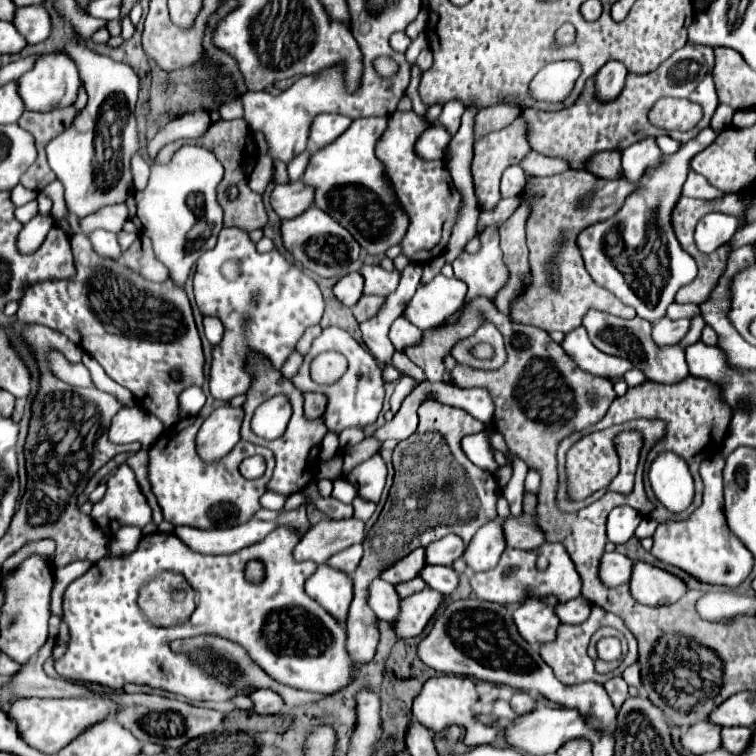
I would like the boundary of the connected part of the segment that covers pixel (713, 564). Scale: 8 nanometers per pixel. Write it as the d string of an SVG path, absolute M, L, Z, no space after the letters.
M714 456L704 460L700 466L700 476L704 480L704 502L700 508L692 512L686 520L662 522L654 532L652 554L664 564L678 566L688 574L696 576L706 584L722 584L722 586L740 586L744 578L750 574L754 566L752 552L736 538L724 518L724 458Z

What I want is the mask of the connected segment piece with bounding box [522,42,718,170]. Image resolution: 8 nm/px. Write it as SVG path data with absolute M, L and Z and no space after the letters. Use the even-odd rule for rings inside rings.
M688 42L684 48L676 50L664 64L658 66L658 70L648 74L628 74L626 88L622 94L608 104L600 104L594 96L594 80L590 78L580 94L580 98L562 110L546 112L538 108L526 108L522 112L524 120L530 126L530 144L536 152L544 156L556 156L568 162L572 170L586 170L588 160L604 150L616 150L622 152L636 140L642 140L646 136L672 136L680 142L692 140L700 130L710 126L710 118L718 106L718 96L714 90L712 80L712 64L714 64L714 48L712 46L696 46L694 42ZM672 96L672 98L686 98L690 102L696 102L702 106L704 116L700 124L696 124L688 132L666 132L648 122L648 112L654 106L656 100Z

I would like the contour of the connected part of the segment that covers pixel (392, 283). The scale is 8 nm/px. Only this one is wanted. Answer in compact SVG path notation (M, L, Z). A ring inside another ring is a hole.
M362 266L360 274L364 276L364 294L388 296L400 282L400 272L388 272L382 266Z

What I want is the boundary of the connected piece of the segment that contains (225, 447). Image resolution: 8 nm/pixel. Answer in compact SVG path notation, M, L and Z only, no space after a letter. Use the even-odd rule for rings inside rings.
M228 404L216 408L206 418L196 436L200 458L210 462L226 456L240 440L242 418L244 418L242 408L232 408Z

